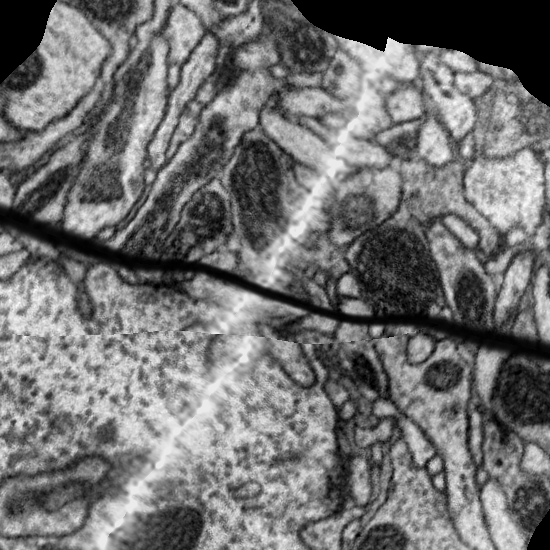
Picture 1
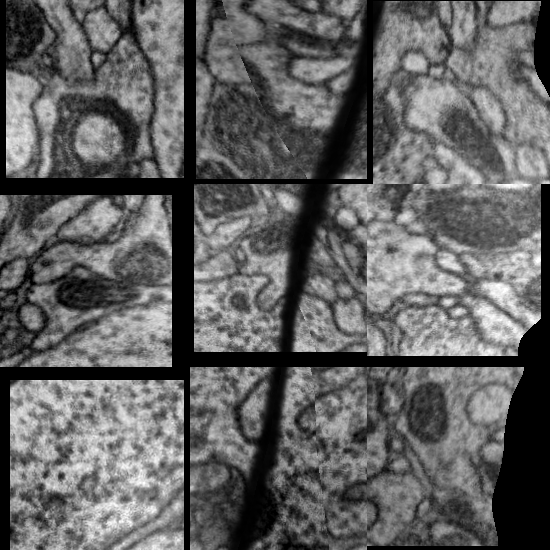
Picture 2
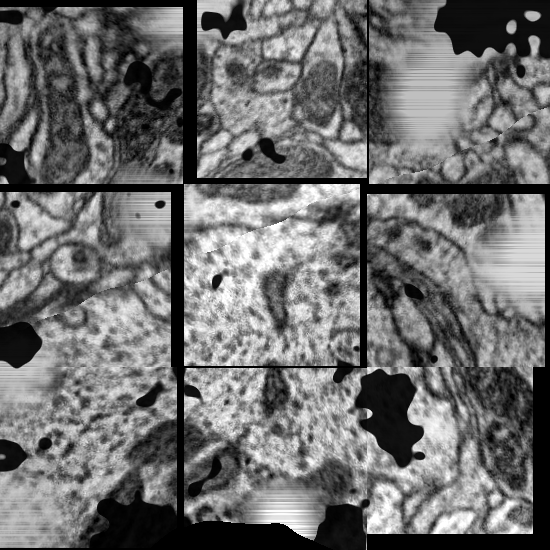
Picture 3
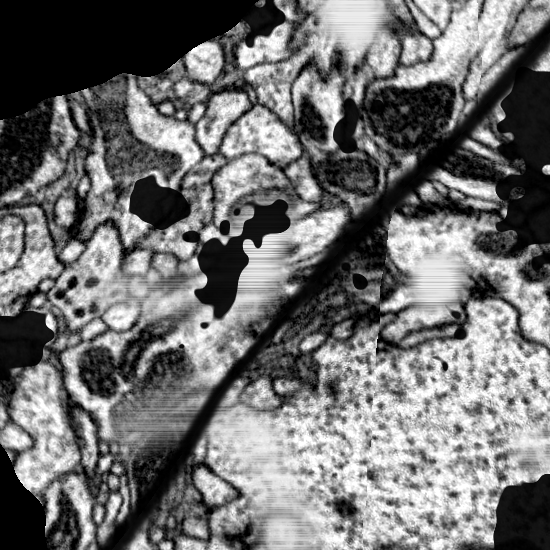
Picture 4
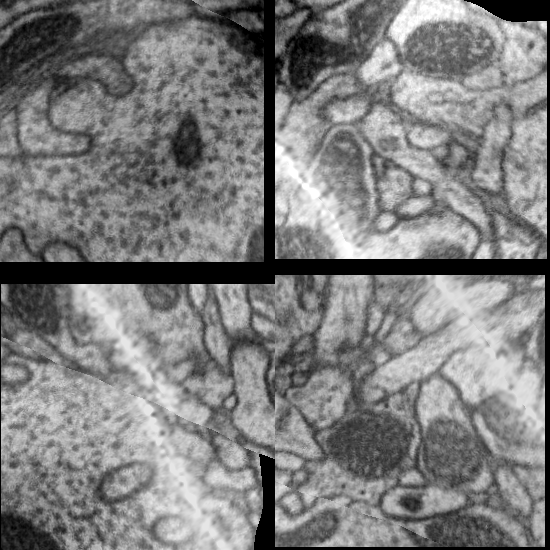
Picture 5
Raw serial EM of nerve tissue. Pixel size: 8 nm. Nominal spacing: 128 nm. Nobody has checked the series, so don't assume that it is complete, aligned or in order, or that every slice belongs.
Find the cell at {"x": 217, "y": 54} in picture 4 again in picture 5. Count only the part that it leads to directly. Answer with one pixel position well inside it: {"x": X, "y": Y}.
{"x": 432, "y": 315}

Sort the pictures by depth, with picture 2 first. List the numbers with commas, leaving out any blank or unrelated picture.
2, 1, 3, 5, 4

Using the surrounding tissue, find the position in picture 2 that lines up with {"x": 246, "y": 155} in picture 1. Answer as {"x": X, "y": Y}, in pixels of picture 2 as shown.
{"x": 220, "y": 108}

